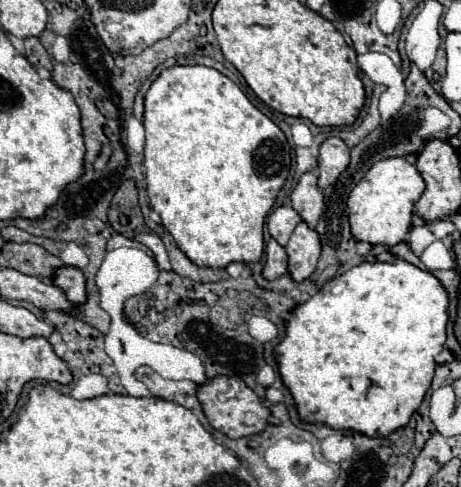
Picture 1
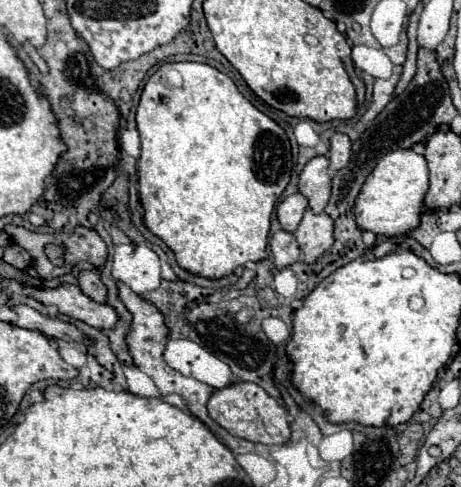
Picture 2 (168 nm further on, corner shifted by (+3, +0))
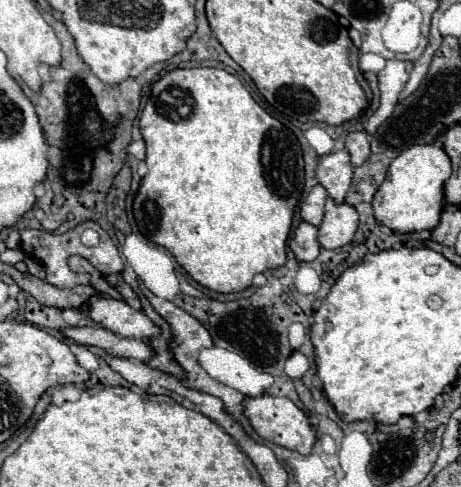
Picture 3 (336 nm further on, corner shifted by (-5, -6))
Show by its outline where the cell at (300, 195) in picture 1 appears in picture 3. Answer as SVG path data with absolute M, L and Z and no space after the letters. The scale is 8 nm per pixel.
M346 151L324 155L316 169L318 183L326 189L328 197L334 199L334 203L344 203L346 191L352 181L352 165L350 155Z

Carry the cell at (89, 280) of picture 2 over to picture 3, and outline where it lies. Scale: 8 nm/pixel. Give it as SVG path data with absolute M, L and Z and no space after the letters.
M118 283L116 285L116 289L118 289L118 293L122 295L122 299L132 307L132 309L140 309L140 301L138 301L138 297L136 297L136 293L126 285L126 283Z

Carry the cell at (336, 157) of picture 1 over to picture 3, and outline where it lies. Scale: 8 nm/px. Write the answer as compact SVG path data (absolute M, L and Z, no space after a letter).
M364 131L350 133L346 137L346 151L350 153L350 163L354 167L360 167L368 155L370 155L370 145L368 145L368 135Z

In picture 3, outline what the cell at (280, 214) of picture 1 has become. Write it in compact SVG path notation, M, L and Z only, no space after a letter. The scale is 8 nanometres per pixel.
M316 185L298 205L298 213L302 217L304 223L310 223L314 227L318 227L322 223L322 215L324 215L324 203L326 203L326 191Z

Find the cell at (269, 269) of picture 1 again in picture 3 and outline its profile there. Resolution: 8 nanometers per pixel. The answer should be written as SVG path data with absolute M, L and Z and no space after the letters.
M308 223L298 225L298 229L294 231L294 237L290 239L290 249L298 263L310 263L318 257L320 245L318 245L316 237L318 237L316 227L312 227Z

